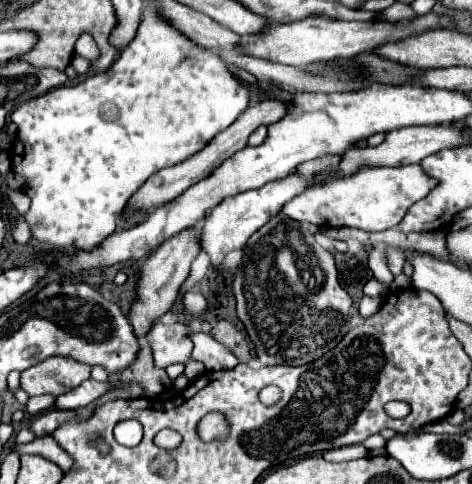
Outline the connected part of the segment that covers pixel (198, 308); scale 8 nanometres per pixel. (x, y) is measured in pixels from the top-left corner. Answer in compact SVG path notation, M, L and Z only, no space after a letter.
M186 293L184 295L184 309L186 309L186 313L188 315L192 315L192 317L200 317L202 313L204 313L204 309L206 309L206 299L204 299L204 295L202 293Z

